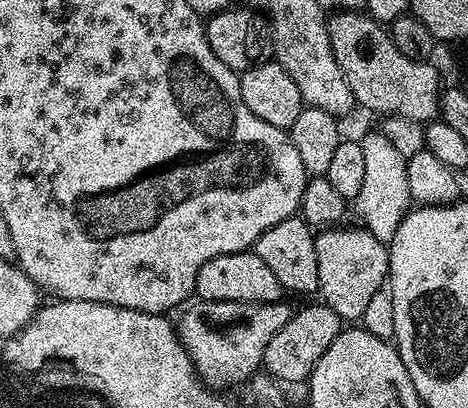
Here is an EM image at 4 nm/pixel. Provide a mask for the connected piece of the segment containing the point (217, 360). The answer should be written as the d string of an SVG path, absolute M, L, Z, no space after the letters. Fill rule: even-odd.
M194 301L175 329L202 383L214 392L225 392L228 386L252 379L262 369L271 336L275 336L295 313L294 307L289 307L287 302Z

